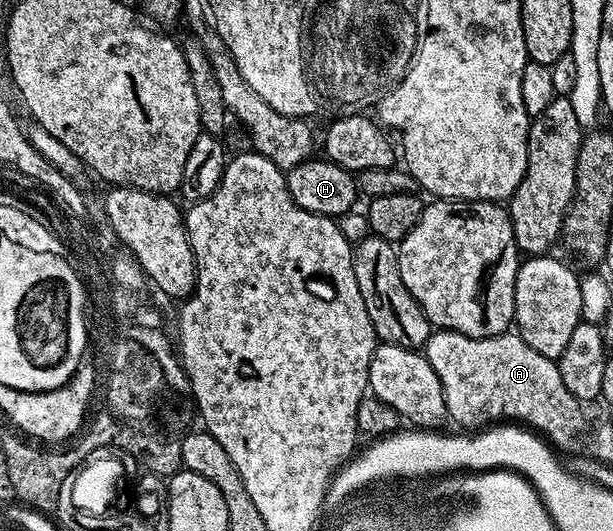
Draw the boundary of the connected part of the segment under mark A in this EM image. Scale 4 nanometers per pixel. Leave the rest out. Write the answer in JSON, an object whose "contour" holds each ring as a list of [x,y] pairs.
{"contour":[[[434,330],[423,348],[425,360],[435,369],[443,385],[445,414],[461,429],[485,429],[505,421],[516,421],[544,437],[554,448],[569,447],[580,440],[581,404],[563,385],[554,360],[535,353],[516,333],[490,339],[467,337],[458,331]]]}

